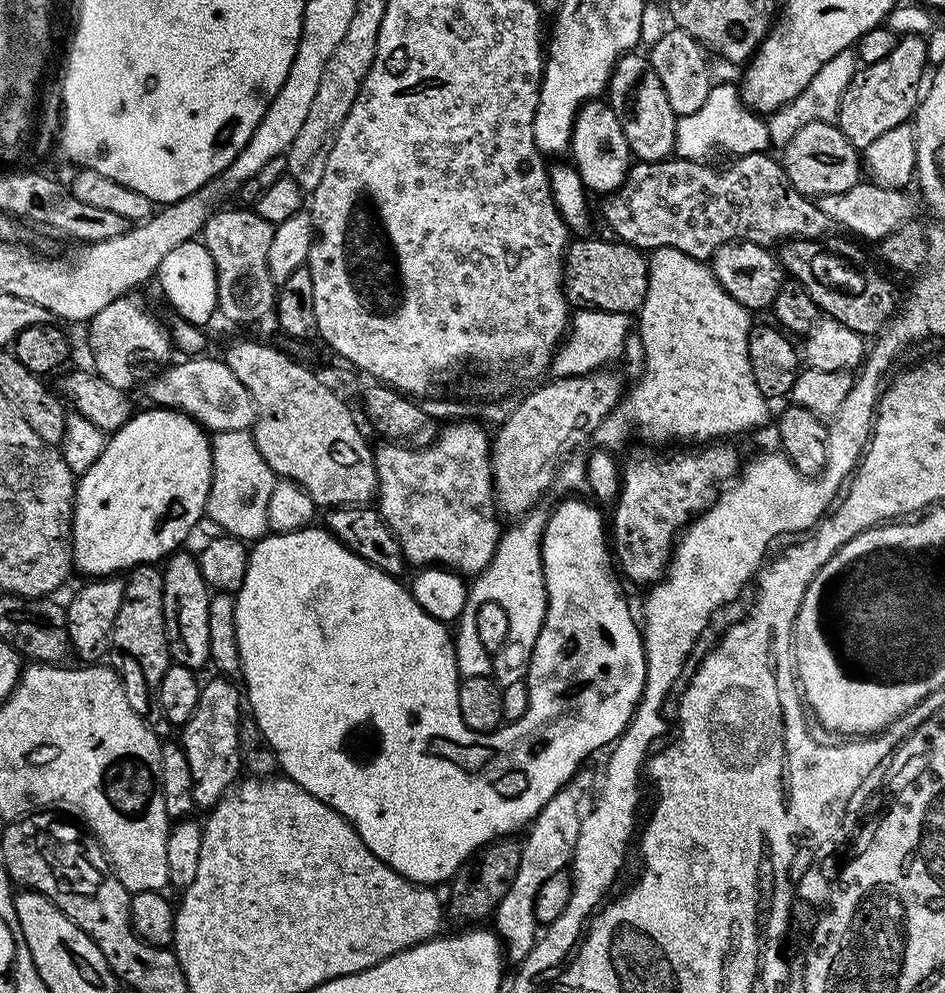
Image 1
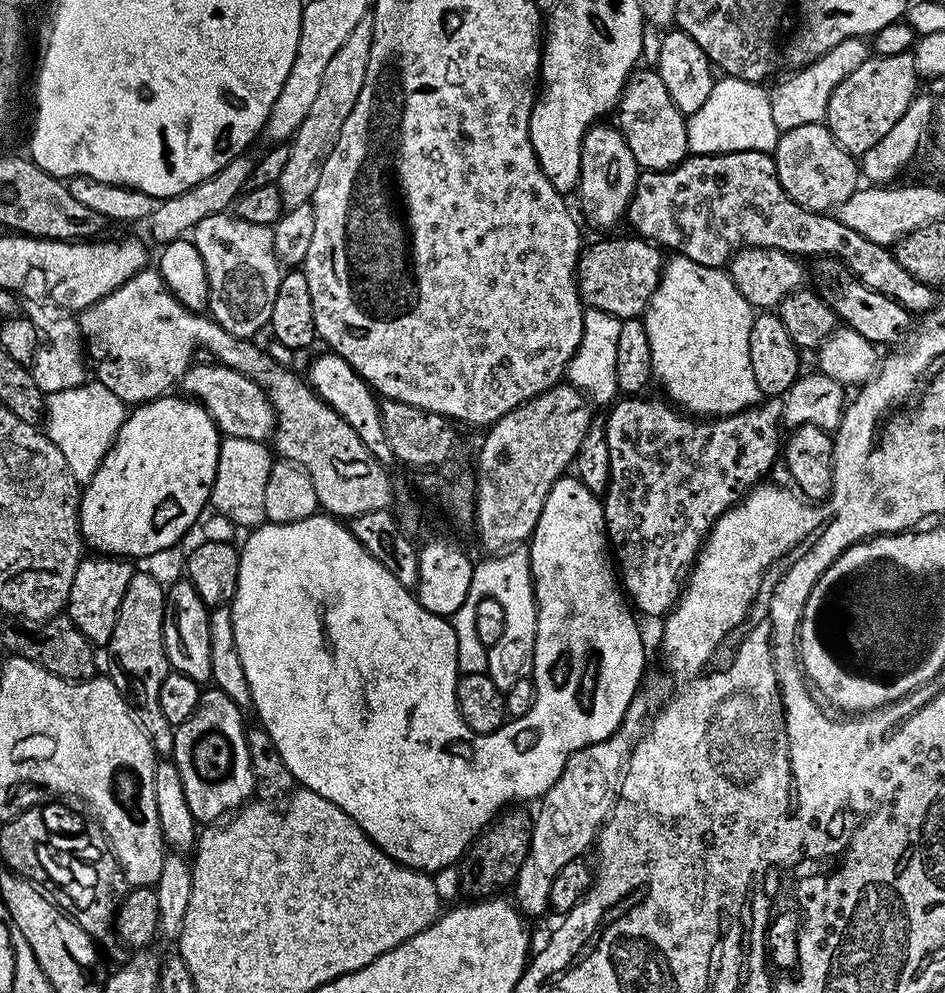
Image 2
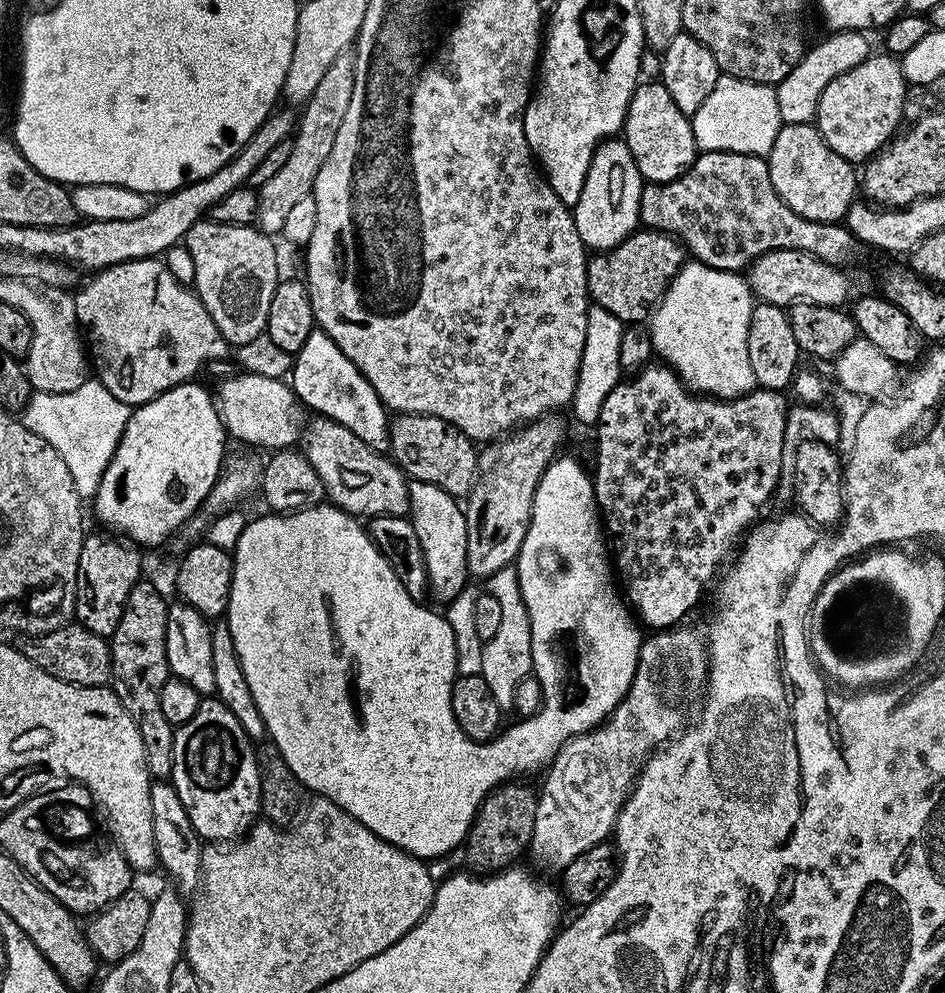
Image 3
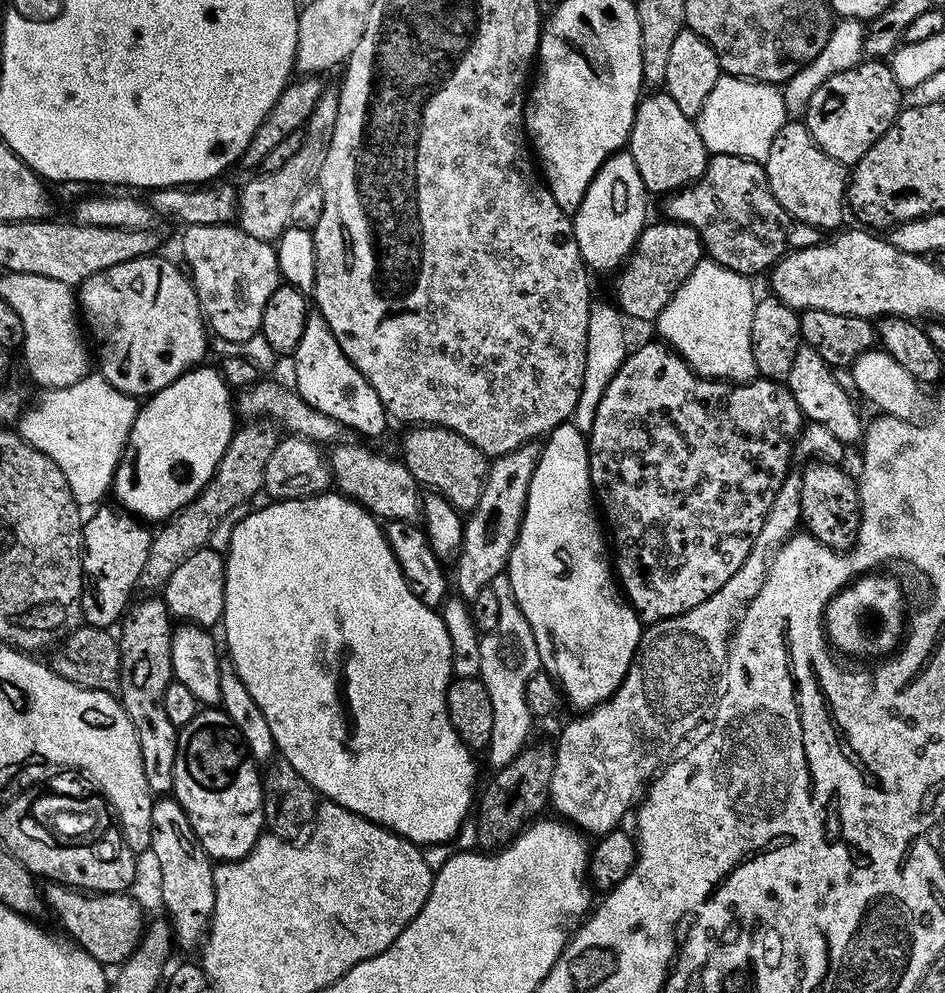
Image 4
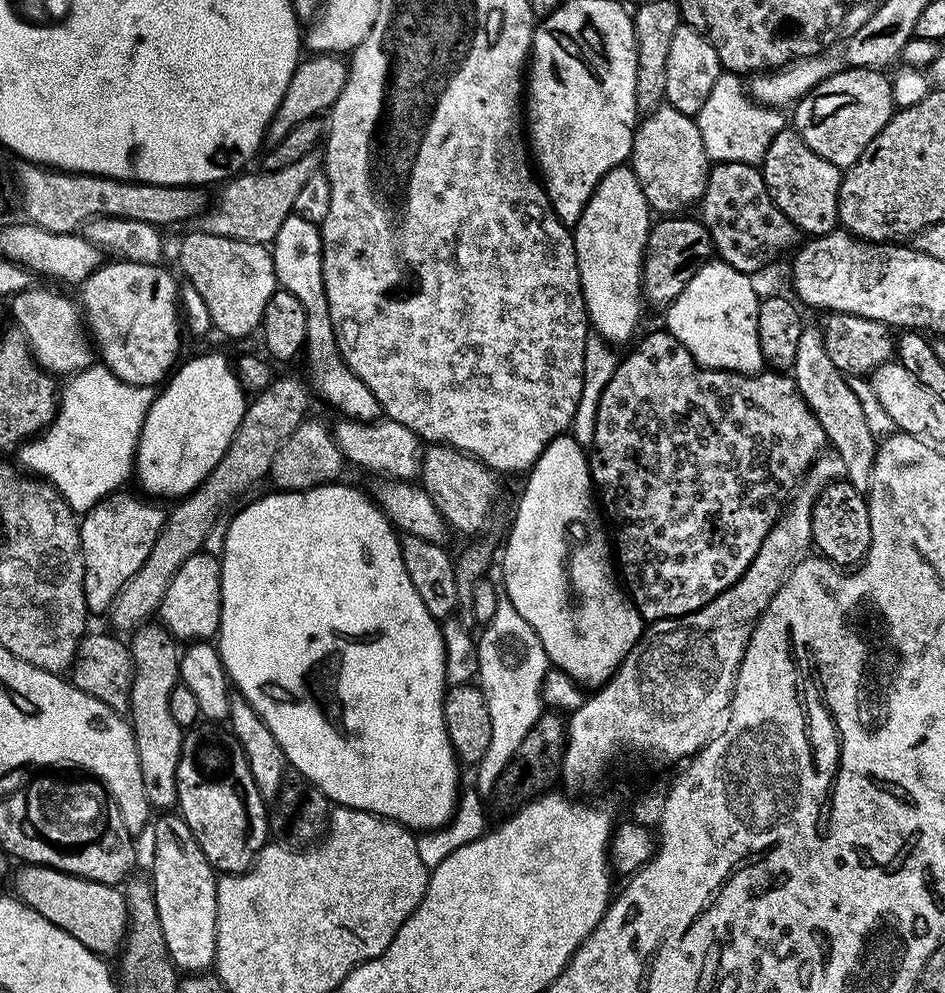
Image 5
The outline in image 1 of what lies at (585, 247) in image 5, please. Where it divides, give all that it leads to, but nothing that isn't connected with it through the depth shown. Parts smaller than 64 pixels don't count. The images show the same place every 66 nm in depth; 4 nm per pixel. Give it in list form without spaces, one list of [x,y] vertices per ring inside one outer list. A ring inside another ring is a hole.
[[[603,99],[590,100],[580,108],[572,127],[570,160],[582,178],[585,189],[592,194],[595,192],[611,194],[628,176],[630,153],[626,134],[622,134],[620,119],[616,117],[615,110]]]

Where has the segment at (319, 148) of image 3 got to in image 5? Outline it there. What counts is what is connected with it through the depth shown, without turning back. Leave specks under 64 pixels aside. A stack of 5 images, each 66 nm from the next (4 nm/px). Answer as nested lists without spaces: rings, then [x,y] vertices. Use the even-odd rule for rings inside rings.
[[[311,152],[310,154],[306,154],[306,158],[298,158],[298,162],[294,162],[294,166],[286,166],[282,170],[274,170],[273,172],[263,170],[252,172],[253,170],[248,170],[243,174],[237,175],[221,187],[224,189],[221,190],[220,197],[217,200],[215,197],[211,207],[199,217],[199,231],[218,234],[224,238],[234,238],[242,242],[254,242],[255,244],[263,244],[265,246],[271,245],[271,240],[283,228],[285,231],[286,225],[293,215],[292,207],[294,206],[294,197],[302,191],[302,185],[310,179],[310,174],[317,172],[321,164],[321,157],[316,152]]]

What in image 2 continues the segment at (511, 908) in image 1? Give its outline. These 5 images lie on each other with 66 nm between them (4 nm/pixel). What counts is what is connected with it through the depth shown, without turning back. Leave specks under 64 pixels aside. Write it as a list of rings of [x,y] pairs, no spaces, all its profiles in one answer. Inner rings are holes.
[[[641,690],[630,702],[618,730],[602,742],[594,742],[574,754],[566,762],[554,786],[546,790],[538,801],[540,809],[534,812],[530,850],[514,885],[514,903],[525,917],[540,916],[549,911],[548,894],[554,874],[566,866],[566,862],[579,860],[584,851],[593,847],[620,791],[620,782],[632,748],[646,731],[646,725],[657,707],[656,700],[647,690]]]

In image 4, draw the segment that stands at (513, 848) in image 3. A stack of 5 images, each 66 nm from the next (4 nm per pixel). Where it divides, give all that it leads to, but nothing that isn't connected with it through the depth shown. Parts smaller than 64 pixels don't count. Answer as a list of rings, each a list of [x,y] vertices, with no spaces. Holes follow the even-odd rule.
[[[529,743],[518,753],[511,762],[495,773],[496,777],[483,788],[478,796],[478,803],[474,808],[474,819],[476,821],[476,842],[481,849],[499,850],[506,848],[515,836],[519,836],[533,820],[541,815],[543,808],[549,807],[548,787],[550,778],[554,774],[554,762],[556,761],[556,750],[551,743],[535,744]]]

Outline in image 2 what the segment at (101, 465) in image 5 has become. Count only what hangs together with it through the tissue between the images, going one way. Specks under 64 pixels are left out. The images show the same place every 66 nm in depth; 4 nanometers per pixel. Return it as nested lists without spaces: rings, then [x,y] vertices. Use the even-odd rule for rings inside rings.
[[[97,380],[45,395],[45,431],[65,455],[70,470],[81,484],[87,483],[95,474],[127,419],[127,413],[124,401]]]

